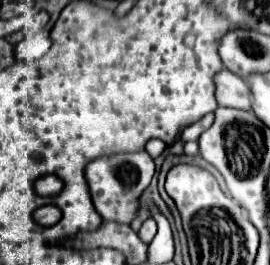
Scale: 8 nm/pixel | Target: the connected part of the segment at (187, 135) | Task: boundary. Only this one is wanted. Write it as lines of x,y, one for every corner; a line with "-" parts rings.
208,113
208,115
204,115
202,119
198,119
196,123
188,125
188,127
182,131
182,141
196,141
196,139
212,125
212,121
214,121
214,117
212,117
212,113

